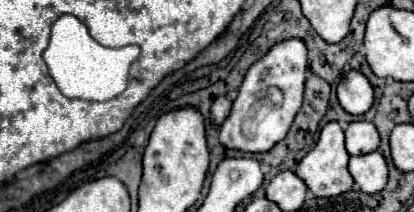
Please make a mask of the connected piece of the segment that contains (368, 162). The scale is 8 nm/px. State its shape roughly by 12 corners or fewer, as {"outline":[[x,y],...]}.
{"outline":[[380,151],[350,157],[348,171],[362,193],[386,187]]}

